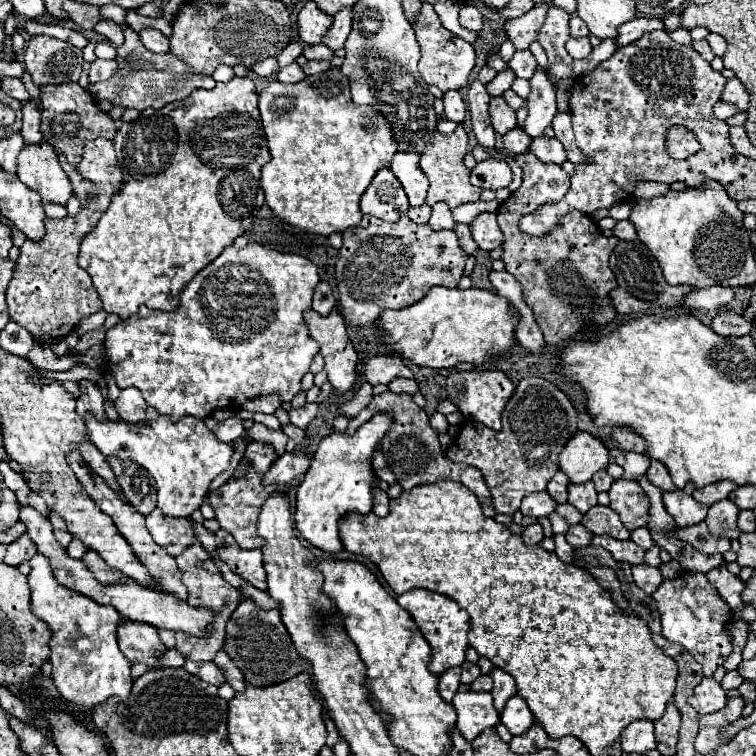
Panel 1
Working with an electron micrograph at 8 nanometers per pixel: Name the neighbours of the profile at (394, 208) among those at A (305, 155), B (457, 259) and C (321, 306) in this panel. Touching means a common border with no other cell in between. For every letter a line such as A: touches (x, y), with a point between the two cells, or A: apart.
A: touches (367, 187)
B: touches (384, 219)
C: apart

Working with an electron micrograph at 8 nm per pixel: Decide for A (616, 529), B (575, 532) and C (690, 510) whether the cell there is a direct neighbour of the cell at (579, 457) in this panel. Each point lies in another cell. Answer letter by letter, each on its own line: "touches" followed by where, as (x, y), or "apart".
A: apart
B: apart
C: apart

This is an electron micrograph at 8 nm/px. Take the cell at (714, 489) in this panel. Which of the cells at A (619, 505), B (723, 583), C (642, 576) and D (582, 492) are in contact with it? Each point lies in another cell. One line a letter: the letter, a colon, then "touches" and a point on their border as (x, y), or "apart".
A: apart
B: apart
C: apart
D: apart

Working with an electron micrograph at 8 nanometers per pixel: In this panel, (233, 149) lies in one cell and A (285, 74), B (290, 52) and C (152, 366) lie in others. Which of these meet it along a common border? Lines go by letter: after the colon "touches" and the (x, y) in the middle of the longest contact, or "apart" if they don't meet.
A: apart
B: apart
C: touches (179, 292)

